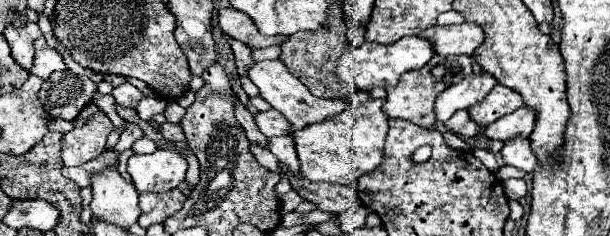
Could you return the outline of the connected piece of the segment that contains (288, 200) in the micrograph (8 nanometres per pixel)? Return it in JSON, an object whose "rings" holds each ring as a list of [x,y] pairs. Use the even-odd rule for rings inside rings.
{"rings":[[[290,190],[288,194],[280,196],[280,204],[282,204],[282,210],[296,210],[296,206],[302,202],[304,198],[298,196],[294,190]]]}

